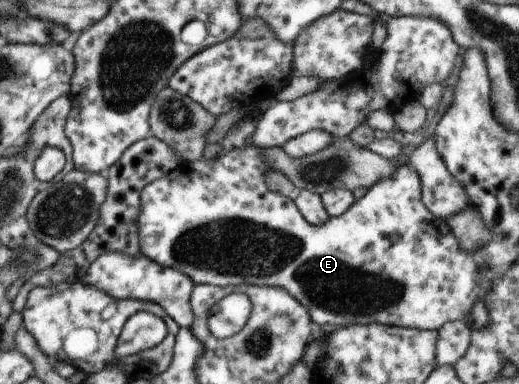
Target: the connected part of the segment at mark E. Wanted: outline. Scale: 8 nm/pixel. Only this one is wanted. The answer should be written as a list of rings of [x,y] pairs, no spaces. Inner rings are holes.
[[[248,144],[242,147],[233,147],[226,153],[223,151],[213,159],[200,159],[197,161],[182,162],[179,168],[168,175],[155,179],[146,184],[140,192],[140,211],[138,214],[138,248],[141,255],[145,255],[157,264],[176,268],[184,272],[195,285],[217,285],[227,287],[240,284],[255,285],[258,287],[279,287],[299,304],[306,308],[309,318],[317,326],[366,325],[379,323],[392,327],[407,327],[410,329],[437,331],[447,321],[460,320],[467,322],[471,305],[477,300],[484,300],[486,292],[490,289],[489,280],[477,277],[478,260],[475,256],[460,250],[455,237],[445,219],[433,216],[424,208],[421,202],[421,185],[418,174],[409,166],[401,165],[392,174],[376,182],[367,192],[354,200],[353,204],[343,214],[329,217],[321,224],[312,225],[307,222],[296,209],[291,199],[271,192],[264,181],[264,176],[270,166],[264,161],[264,150],[255,145]]]

